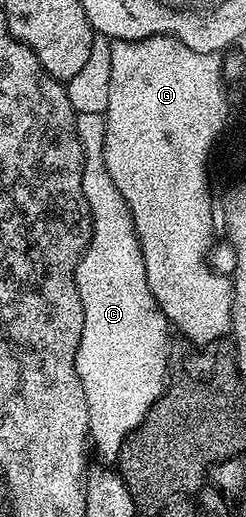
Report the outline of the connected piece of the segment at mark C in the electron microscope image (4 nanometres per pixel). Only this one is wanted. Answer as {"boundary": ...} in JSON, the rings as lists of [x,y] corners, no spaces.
{"boundary":[[[77,113],[77,132],[83,149],[83,197],[87,197],[87,205],[93,222],[91,241],[83,253],[83,257],[77,266],[77,288],[79,297],[83,301],[83,337],[79,341],[79,349],[75,357],[75,365],[79,373],[79,381],[83,381],[83,393],[87,397],[89,406],[89,437],[91,447],[97,450],[97,455],[102,464],[113,465],[117,462],[117,456],[121,453],[121,447],[125,444],[125,438],[145,419],[145,414],[153,410],[153,404],[161,398],[167,386],[167,372],[171,367],[171,342],[169,343],[169,331],[171,324],[161,311],[161,306],[155,301],[151,289],[147,285],[147,265],[143,261],[143,253],[139,245],[139,237],[135,233],[135,221],[131,217],[131,209],[127,209],[127,201],[123,201],[123,193],[119,193],[115,181],[111,181],[111,173],[107,173],[107,165],[103,161],[103,145],[105,144],[105,117],[99,113]]]}

